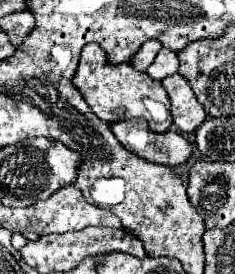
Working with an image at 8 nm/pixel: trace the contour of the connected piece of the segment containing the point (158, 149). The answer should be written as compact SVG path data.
M121 120L113 124L115 138L139 158L175 168L185 164L193 152L193 144L185 140L179 132L157 134L145 124L145 120Z

